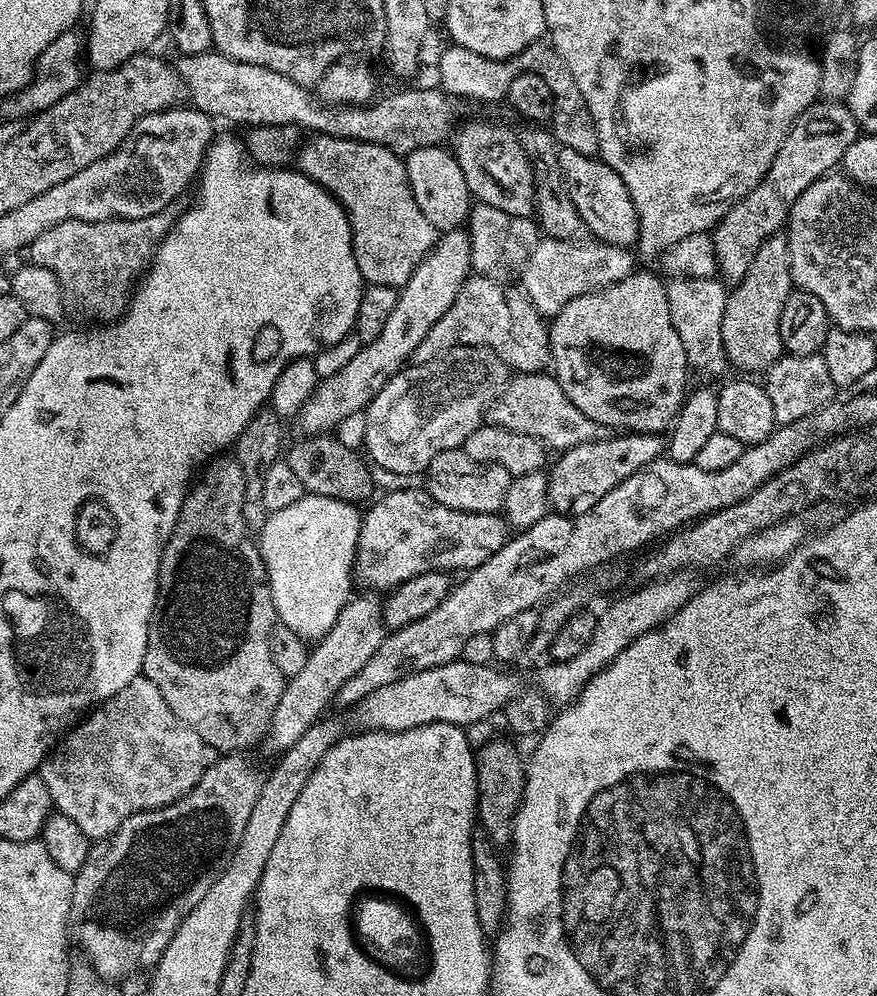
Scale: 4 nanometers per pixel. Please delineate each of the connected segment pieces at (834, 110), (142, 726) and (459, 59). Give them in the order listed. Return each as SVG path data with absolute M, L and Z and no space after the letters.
M817 102L805 110L803 116L799 116L792 123L791 130L786 134L778 154L773 158L772 165L767 176L760 181L754 190L750 190L741 200L735 201L730 211L720 219L719 224L712 229L710 235L714 242L714 254L719 275L729 285L735 286L742 278L746 278L746 270L750 270L750 262L754 262L754 254L758 254L758 246L766 242L766 238L777 235L788 223L788 210L792 203L818 178L829 175L832 168L841 163L846 150L858 139L858 129L854 114L850 114L847 103L844 102Z
M141 674L137 676L134 682L130 682L130 686L118 690L118 694L114 694L104 703L97 704L95 708L91 709L49 752L48 759L40 765L38 774L46 782L46 790L50 790L50 798L55 811L59 815L70 818L70 822L75 822L78 825L78 830L82 830L82 834L86 834L89 841L100 842L116 832L118 826L122 826L122 822L126 822L126 818L146 810L164 808L170 802L174 802L187 794L204 773L206 767L204 747L205 744L202 742L200 735L189 724L183 724L174 714L174 710L170 710L170 706L166 706L166 698L162 698L162 690L158 690L158 686L154 686L154 682L150 682Z
M541 38L526 50L522 50L520 56L495 60L494 58L482 58L482 54L474 54L474 50L466 50L462 46L449 43L448 49L440 56L436 64L436 72L440 75L439 87L449 97L461 96L464 100L481 100L484 104L492 104L495 100L503 101L510 90L510 82L518 78L523 72L533 72L550 86L557 105L568 107L568 120L556 118L551 121L550 132L557 145L574 150L578 154L596 156L600 151L600 139L594 126L594 118L590 118L590 110L586 106L586 98L582 98L578 86L574 83L574 77L570 75L570 69L566 62L562 62L560 55L547 39Z

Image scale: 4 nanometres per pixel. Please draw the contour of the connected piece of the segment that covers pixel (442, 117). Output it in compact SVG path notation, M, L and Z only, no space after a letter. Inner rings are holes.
M215 50L199 52L193 56L181 55L179 59L178 71L183 87L187 91L188 88L192 91L191 107L213 118L221 116L224 120L233 120L236 124L248 124L247 126L290 124L306 130L310 128L310 132L314 134L381 144L397 154L407 154L419 148L434 148L443 145L444 139L447 136L449 139L454 132L453 101L436 86L408 88L405 92L396 92L393 96L386 97L385 100L377 99L363 106L329 106L317 99L305 85L290 82L290 78L274 70L266 70L266 66L254 66L250 62L232 60L229 56L224 56Z

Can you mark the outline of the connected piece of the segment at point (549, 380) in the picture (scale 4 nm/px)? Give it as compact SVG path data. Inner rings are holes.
M544 372L513 375L502 394L498 394L495 402L488 407L486 420L500 428L538 438L548 450L563 450L595 440L610 440L614 435L613 429L607 428L605 424L594 422L594 418L586 418L586 414L582 414L582 410L578 410L578 406L566 398L555 375Z

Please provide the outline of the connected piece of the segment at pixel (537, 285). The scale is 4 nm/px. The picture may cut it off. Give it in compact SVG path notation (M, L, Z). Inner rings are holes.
M542 238L538 246L534 246L534 254L526 258L522 291L541 316L551 318L559 314L562 306L574 302L574 298L587 292L597 292L599 288L614 286L614 282L622 282L622 278L637 271L636 260L638 256L632 248L605 244L595 238L587 242Z

